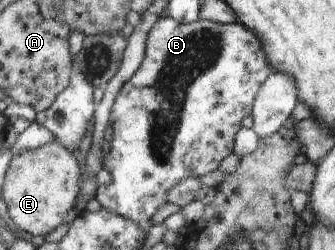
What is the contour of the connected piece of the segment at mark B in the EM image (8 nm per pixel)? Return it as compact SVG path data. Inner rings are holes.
M169 16L157 19L157 22L155 22L148 32L144 59L141 66L121 87L111 109L110 122L113 134L109 141L110 147L104 158L103 168L111 174L112 181L109 185L99 185L96 188L94 197L99 201L99 204L108 211L116 212L121 217L132 220L145 233L148 232L149 228L151 228L153 214L165 202L165 194L167 194L167 191L172 186L175 186L186 178L195 177L199 179L200 176L213 172L217 169L219 162L223 158L234 152L234 138L237 131L242 127L241 120L251 114L252 104L257 91L270 74L271 69L269 68L264 48L261 46L261 41L239 22L224 25L213 21L197 19L195 22L190 22L189 24L179 24Z

